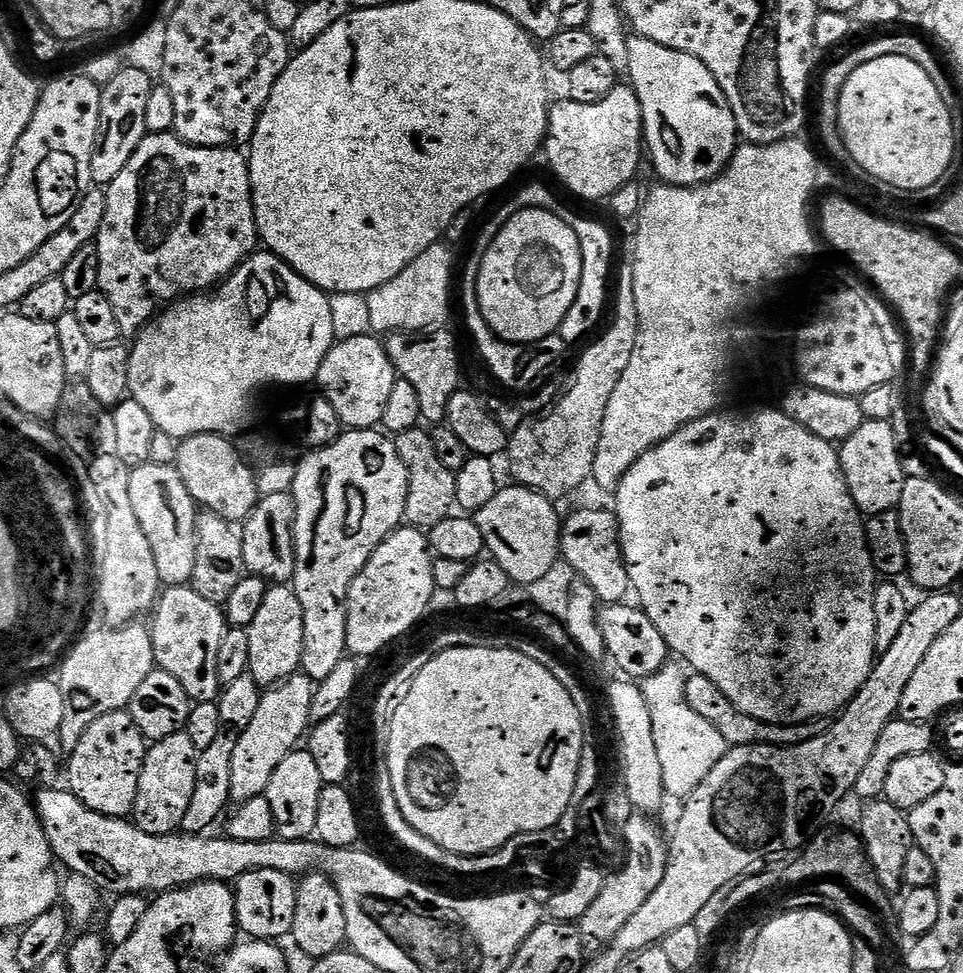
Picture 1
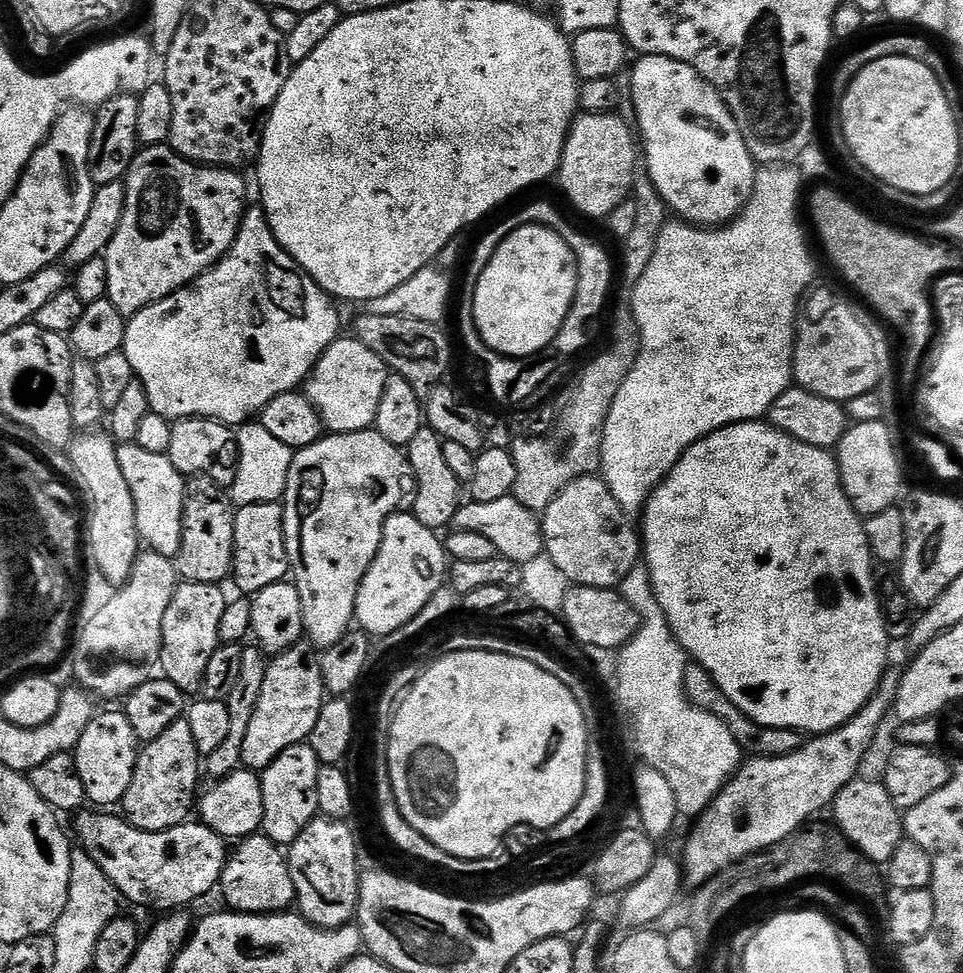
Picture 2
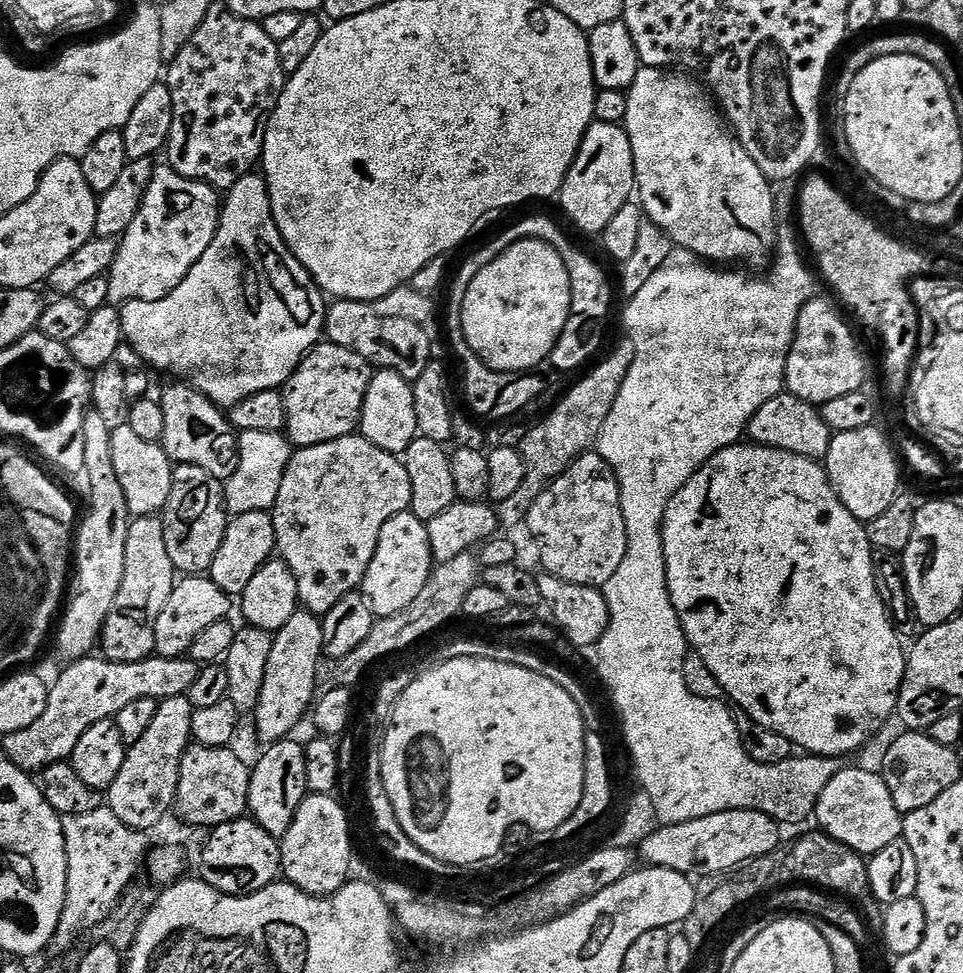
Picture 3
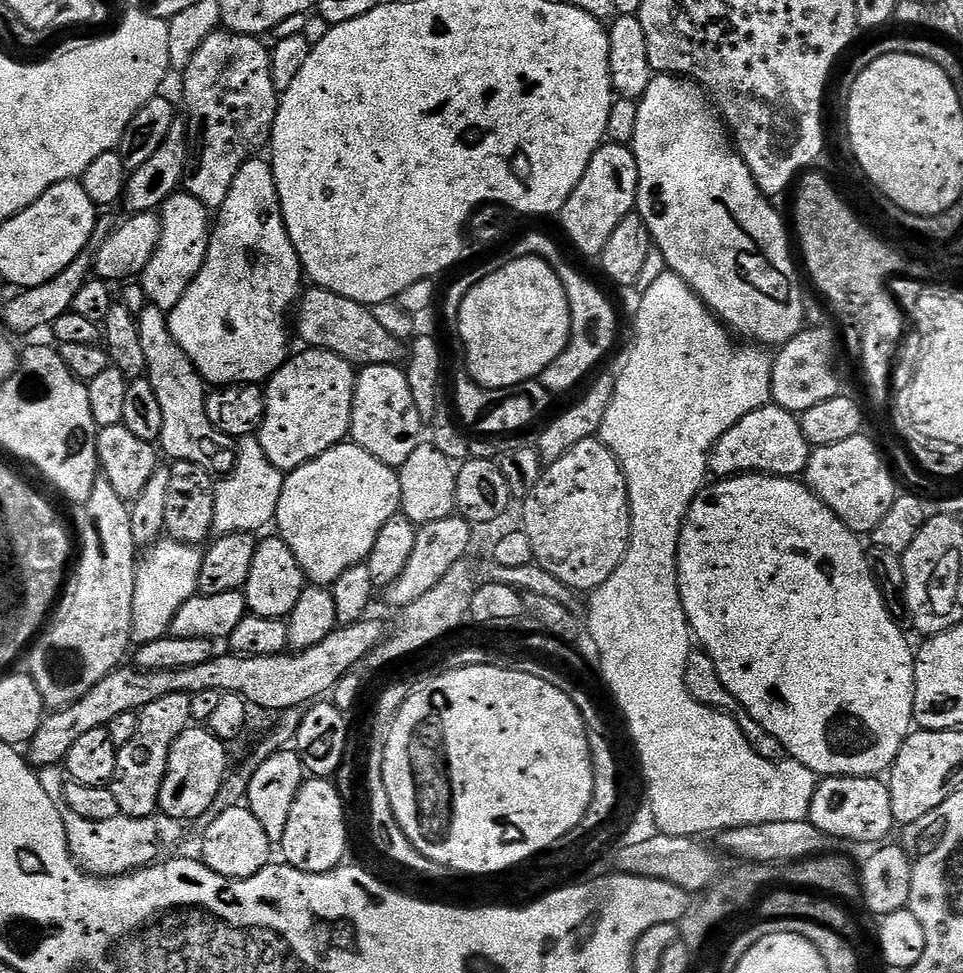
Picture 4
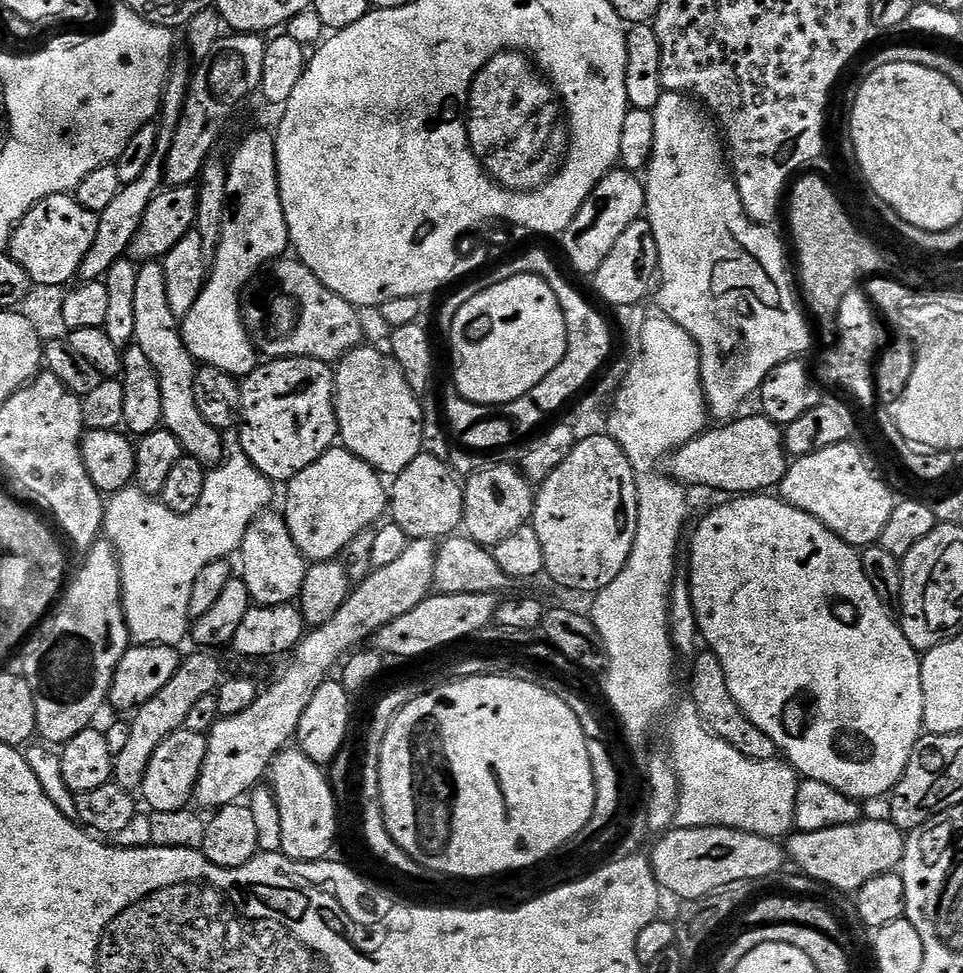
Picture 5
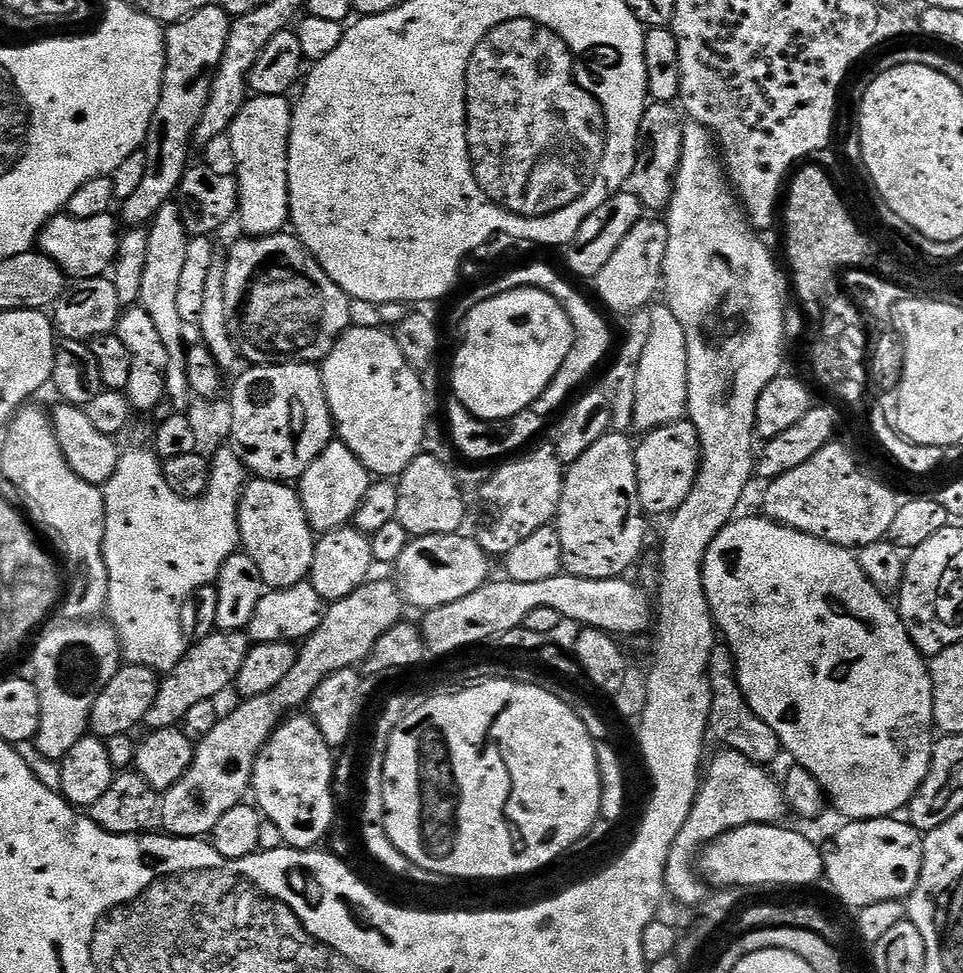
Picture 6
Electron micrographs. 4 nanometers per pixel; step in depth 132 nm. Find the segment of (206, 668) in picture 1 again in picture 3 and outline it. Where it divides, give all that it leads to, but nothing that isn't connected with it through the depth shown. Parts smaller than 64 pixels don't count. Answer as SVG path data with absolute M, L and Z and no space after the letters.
M194 574L179 579L154 626L155 655L166 658L185 655L191 649L194 638L198 638L206 626L214 626L214 622L225 619L231 608L234 608L233 601L218 589L211 577Z

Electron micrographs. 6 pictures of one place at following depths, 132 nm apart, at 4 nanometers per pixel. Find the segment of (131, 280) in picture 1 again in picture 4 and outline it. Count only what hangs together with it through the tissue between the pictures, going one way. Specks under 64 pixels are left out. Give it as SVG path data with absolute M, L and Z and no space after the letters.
M186 191L175 192L158 210L160 218L160 241L154 250L154 258L146 266L146 270L138 278L138 285L144 291L149 305L160 308L165 314L172 311L178 302L182 302L182 294L194 282L198 270L202 270L204 259L208 253L210 235L210 209L202 206L198 198Z

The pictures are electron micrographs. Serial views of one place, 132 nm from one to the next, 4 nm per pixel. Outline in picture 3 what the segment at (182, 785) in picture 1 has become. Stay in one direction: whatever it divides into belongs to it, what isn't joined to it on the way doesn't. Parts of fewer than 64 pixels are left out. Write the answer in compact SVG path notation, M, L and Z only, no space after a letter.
M175 696L159 701L146 734L142 734L138 742L127 745L128 753L122 762L122 770L118 770L118 778L114 778L114 782L106 789L106 805L128 828L136 828L138 831L147 833L151 830L150 828L156 828L163 822L167 812L171 813L175 809L178 774L182 766L182 758L193 743L192 719L195 713L196 709L188 701L187 696Z

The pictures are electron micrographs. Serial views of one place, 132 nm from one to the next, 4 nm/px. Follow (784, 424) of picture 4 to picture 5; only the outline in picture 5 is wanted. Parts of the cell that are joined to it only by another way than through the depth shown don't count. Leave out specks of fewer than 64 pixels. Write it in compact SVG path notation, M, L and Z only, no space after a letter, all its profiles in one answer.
M763 414L741 415L723 426L709 427L688 444L677 448L670 457L673 480L685 486L697 484L700 488L717 488L728 494L764 494L779 489L788 473L790 455L784 449L781 425Z

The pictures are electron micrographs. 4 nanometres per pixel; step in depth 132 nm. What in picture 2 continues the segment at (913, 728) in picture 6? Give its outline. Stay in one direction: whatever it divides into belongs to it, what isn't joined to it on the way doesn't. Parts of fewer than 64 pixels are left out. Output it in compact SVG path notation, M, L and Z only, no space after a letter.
M763 419L738 422L722 430L714 430L714 434L694 442L694 446L682 454L674 470L670 470L666 479L661 480L652 491L642 513L643 520L642 564L648 569L656 601L668 619L670 630L685 653L706 669L710 678L718 682L722 694L726 694L726 698L730 698L742 714L762 726L789 728L801 734L823 734L850 722L850 718L854 718L864 709L866 702L870 702L880 687L880 681L889 671L890 641L884 625L884 611L880 608L880 593L876 590L874 561L866 542L864 520L844 492L840 467L829 449L806 446L806 442L790 438L790 434L773 428Z

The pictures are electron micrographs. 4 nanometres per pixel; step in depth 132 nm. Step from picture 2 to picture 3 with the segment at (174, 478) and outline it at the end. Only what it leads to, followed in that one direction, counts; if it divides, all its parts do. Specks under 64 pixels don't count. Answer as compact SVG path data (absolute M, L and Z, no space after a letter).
M120 422L112 429L110 454L114 458L114 474L122 482L122 494L126 494L126 506L133 517L154 516L163 513L170 498L172 469L174 461L164 453L163 447L146 442L126 422Z

